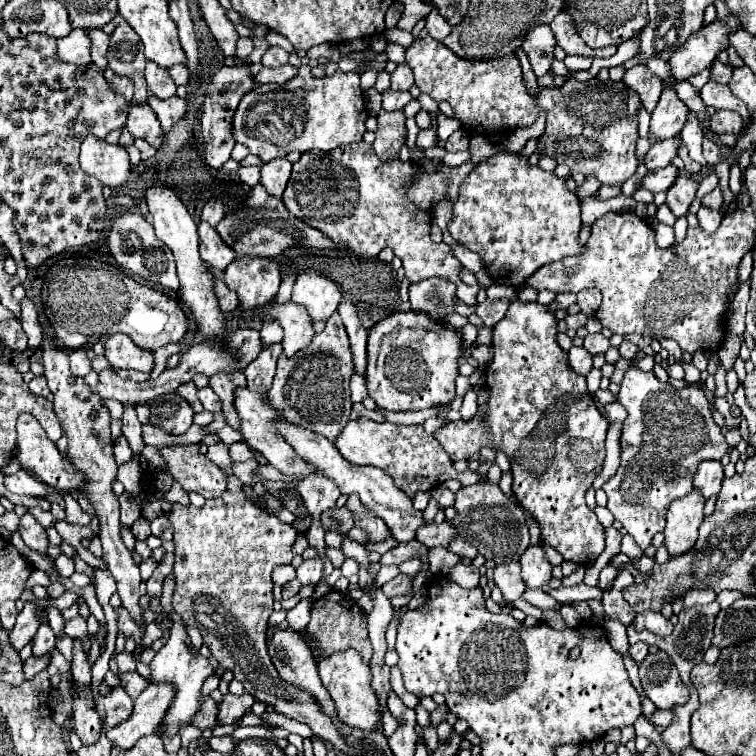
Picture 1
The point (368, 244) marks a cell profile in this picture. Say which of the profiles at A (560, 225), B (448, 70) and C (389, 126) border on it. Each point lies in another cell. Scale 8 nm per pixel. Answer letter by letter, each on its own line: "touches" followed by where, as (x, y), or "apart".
A: touches (478, 164)
B: touches (532, 124)
C: touches (380, 158)

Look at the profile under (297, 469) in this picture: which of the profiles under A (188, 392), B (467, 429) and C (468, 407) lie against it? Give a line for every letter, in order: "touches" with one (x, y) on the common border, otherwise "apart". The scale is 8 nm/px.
A: apart
B: apart
C: apart

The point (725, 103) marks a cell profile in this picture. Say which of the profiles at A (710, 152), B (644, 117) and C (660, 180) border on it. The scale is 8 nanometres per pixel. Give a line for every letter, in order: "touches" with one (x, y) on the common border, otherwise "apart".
A: apart
B: apart
C: apart

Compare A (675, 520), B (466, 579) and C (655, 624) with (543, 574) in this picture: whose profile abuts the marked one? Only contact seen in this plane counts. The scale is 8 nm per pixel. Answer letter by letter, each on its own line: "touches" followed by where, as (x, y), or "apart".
A: apart
B: apart
C: apart

